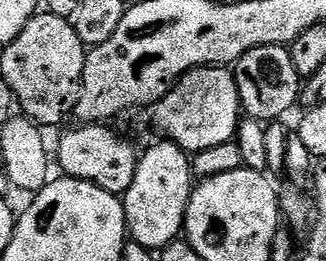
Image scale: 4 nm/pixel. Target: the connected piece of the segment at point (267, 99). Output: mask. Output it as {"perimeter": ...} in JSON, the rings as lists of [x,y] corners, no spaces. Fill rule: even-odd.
{"perimeter":[[[264,45],[244,53],[238,62],[233,64],[236,89],[240,93],[242,110],[249,118],[271,121],[286,115],[298,103],[298,95],[303,94],[303,80],[292,65],[292,57],[286,47]]]}

